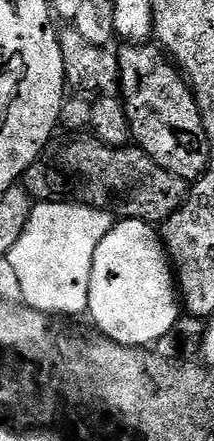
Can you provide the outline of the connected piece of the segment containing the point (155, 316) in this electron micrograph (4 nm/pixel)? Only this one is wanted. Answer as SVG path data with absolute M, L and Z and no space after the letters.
M121 219L98 242L88 275L87 315L116 343L142 348L155 345L182 315L178 285L161 233L141 220Z

